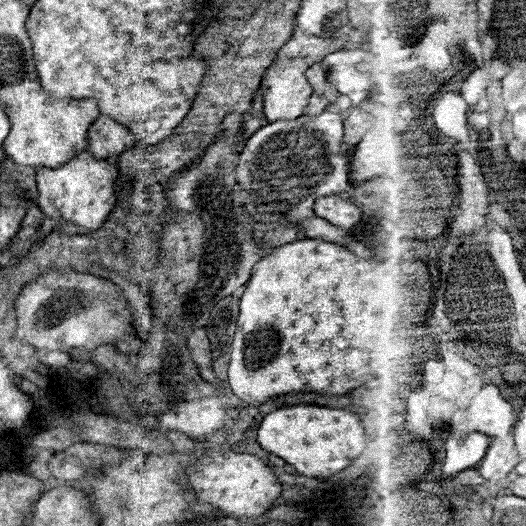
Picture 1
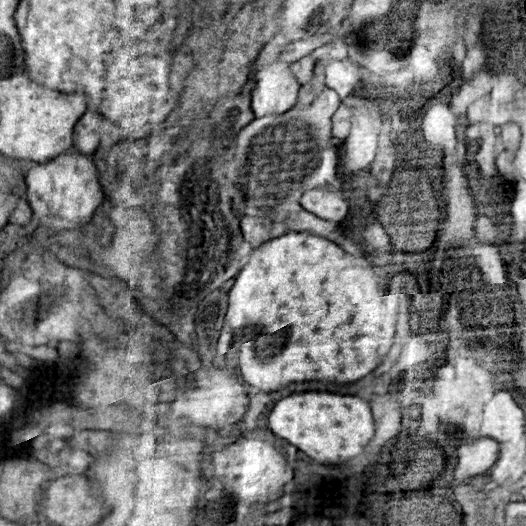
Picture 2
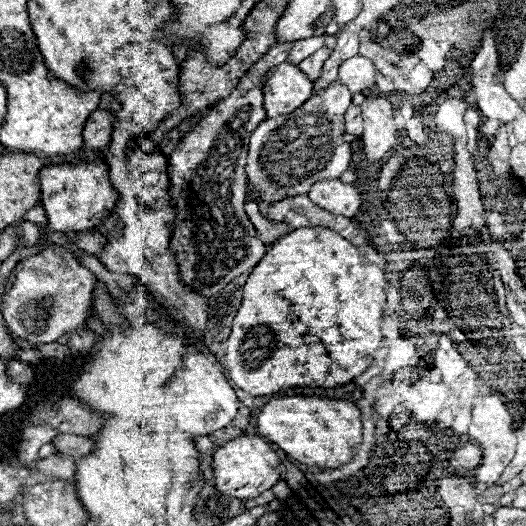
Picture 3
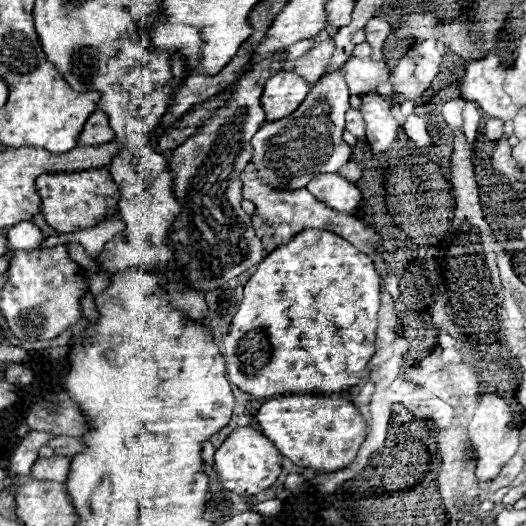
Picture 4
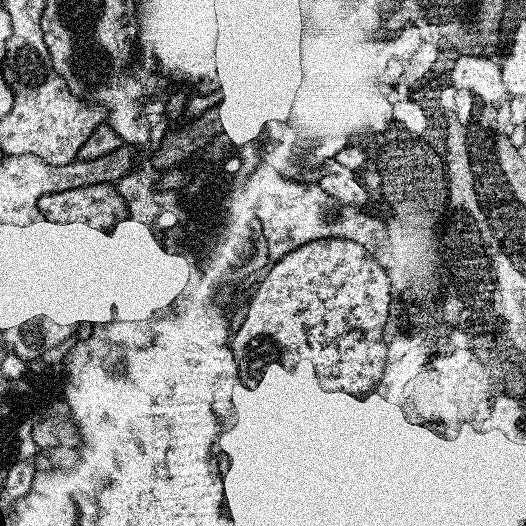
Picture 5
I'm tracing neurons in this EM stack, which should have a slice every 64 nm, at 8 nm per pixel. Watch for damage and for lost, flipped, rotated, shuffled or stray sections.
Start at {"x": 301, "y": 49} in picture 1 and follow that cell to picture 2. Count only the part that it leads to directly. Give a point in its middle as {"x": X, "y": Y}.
{"x": 273, "y": 50}

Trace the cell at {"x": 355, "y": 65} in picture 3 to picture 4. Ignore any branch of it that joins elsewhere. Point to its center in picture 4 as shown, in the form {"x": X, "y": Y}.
{"x": 362, "y": 75}

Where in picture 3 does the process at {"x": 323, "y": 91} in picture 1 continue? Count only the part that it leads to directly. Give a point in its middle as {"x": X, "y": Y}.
{"x": 312, "y": 67}

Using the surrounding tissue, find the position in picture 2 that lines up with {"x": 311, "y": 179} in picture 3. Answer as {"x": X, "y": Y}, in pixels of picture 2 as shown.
{"x": 299, "y": 183}

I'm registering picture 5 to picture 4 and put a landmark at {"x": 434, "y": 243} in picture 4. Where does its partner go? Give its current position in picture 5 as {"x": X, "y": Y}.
{"x": 430, "y": 231}

